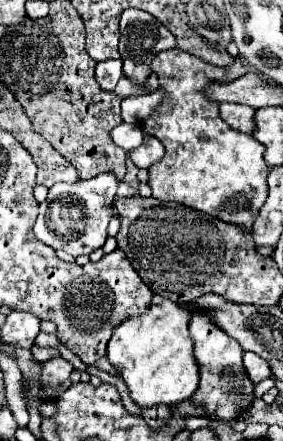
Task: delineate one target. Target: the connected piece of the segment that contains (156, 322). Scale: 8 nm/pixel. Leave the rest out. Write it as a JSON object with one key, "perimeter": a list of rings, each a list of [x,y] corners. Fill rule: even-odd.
{"perimeter":[[[154,294],[146,313],[128,317],[114,329],[108,343],[108,361],[126,381],[136,405],[176,405],[192,397],[198,389],[200,371],[194,357],[194,343],[188,333],[190,319],[190,311],[166,297]]]}

